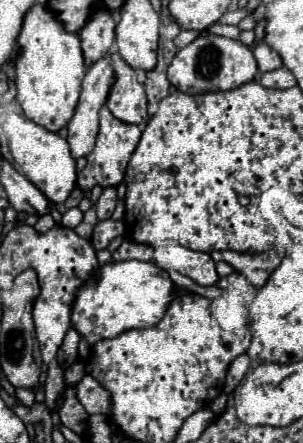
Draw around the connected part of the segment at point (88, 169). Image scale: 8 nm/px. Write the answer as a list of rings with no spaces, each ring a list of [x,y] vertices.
[[[102,107],[100,109],[100,131],[98,131],[98,139],[96,139],[96,147],[94,151],[86,157],[86,167],[82,169],[82,173],[78,175],[78,181],[76,185],[82,189],[82,191],[90,191],[94,185],[100,185],[100,187],[116,187],[122,177],[124,177],[124,171],[126,171],[126,165],[132,157],[132,151],[136,149],[138,141],[140,141],[140,127],[138,125],[132,125],[132,123],[124,123],[120,119],[116,119],[108,107]]]

